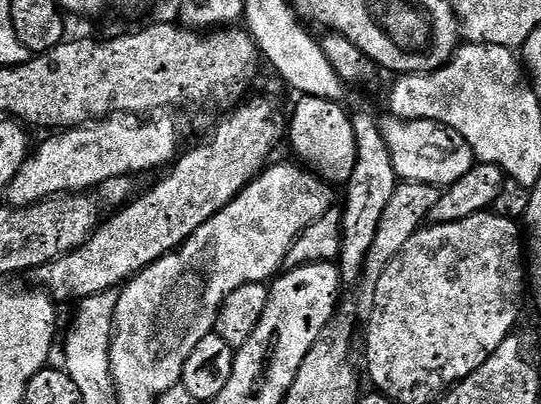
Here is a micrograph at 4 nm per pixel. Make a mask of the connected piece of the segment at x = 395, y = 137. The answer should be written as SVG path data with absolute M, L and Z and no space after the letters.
M389 117L389 120L384 120L383 130L385 144L389 146L398 180L430 183L433 187L447 189L475 165L473 146L446 123L436 123L431 119L406 121Z

